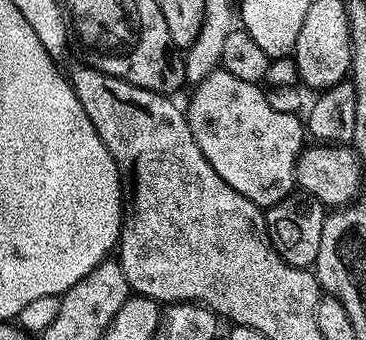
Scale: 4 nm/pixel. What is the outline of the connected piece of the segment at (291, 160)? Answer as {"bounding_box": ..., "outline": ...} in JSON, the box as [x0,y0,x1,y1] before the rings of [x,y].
{"bounding_box":[187,67,307,207],"outline":[[[220,67],[196,82],[194,89],[197,90],[189,101],[189,109],[187,105],[187,116],[191,135],[195,135],[195,143],[199,143],[207,163],[239,195],[256,205],[268,207],[290,196],[295,189],[297,159],[307,141],[302,118],[273,110],[260,84],[235,79],[235,75]]]}

